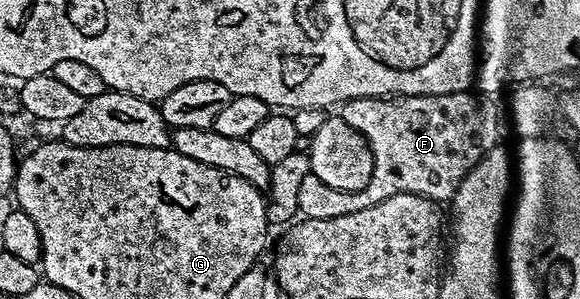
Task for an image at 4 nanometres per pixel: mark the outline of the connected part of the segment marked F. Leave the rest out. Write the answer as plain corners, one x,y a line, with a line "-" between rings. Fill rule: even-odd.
462,90
452,94
393,94
381,98
351,98
342,103
341,117
349,128
353,128
369,144
373,154
373,176
369,176
369,184
365,188
353,192
341,192
337,188
329,188
317,180
317,176
309,173
301,180
301,188
297,191
297,208
304,219
333,220
337,216
349,216
349,212
361,212
361,208
369,208
373,204
381,204
381,200
389,200
389,196
398,194
420,194
432,198
434,202
447,204
454,199
461,180
482,159
489,148
496,145
501,131
501,122
491,111
487,102
482,102
475,92

